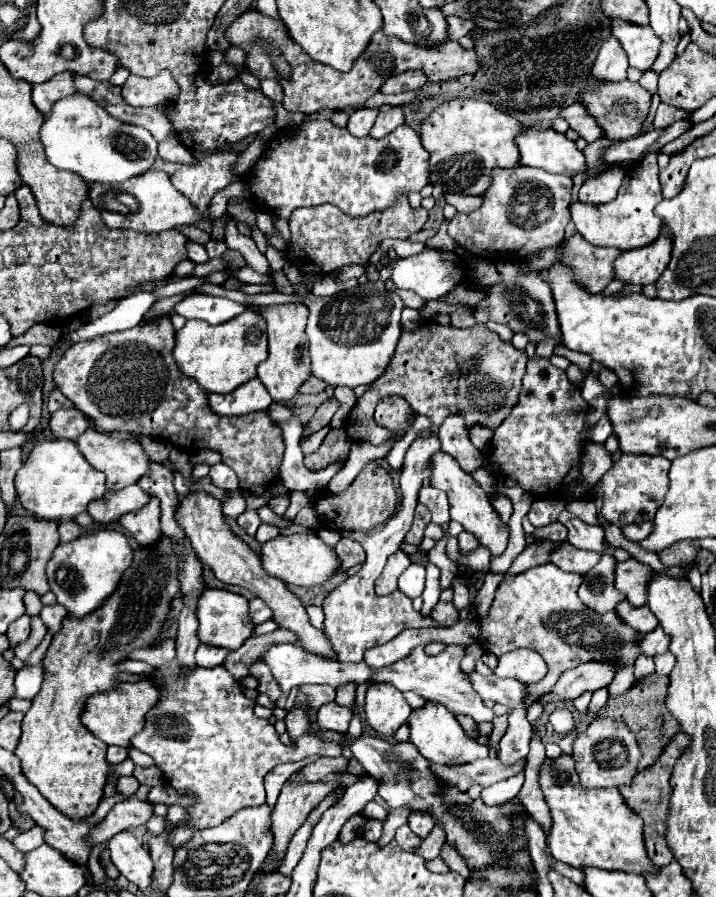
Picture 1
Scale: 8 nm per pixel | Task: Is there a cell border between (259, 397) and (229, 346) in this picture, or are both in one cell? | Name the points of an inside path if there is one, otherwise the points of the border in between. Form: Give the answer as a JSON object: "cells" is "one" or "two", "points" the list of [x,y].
{"cells":"two","points":[[208,393],[233,392],[233,390],[239,388],[241,384],[249,383],[249,380],[253,380],[253,378],[258,377]]}

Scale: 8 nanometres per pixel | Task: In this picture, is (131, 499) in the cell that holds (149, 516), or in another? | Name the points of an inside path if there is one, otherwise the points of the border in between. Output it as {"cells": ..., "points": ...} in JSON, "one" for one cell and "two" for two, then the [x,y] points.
{"cells":"two","points":[[118,522],[123,516],[125,516],[126,513],[141,511],[151,501],[152,497]]}

